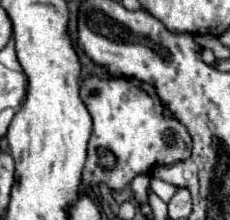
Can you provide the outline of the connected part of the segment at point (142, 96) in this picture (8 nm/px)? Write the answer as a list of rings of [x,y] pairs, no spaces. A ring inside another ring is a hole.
[[[95,74],[87,76],[85,80],[79,82],[79,96],[85,104],[85,108],[89,110],[91,118],[93,118],[93,132],[91,132],[91,140],[89,140],[89,148],[87,148],[87,162],[85,162],[85,170],[83,170],[83,186],[95,186],[95,184],[105,184],[109,190],[113,192],[123,192],[123,188],[127,184],[131,184],[131,180],[139,174],[149,174],[155,166],[171,166],[175,162],[183,162],[191,156],[191,136],[187,132],[187,128],[183,124],[179,124],[179,120],[165,116],[165,108],[155,92],[155,88],[141,84],[135,78],[109,78],[103,80]],[[93,90],[99,90],[99,96],[89,96]],[[163,130],[175,130],[175,142],[167,144],[163,140]],[[105,146],[109,148],[115,158],[117,158],[117,166],[113,170],[103,170],[97,162],[97,148]]]

